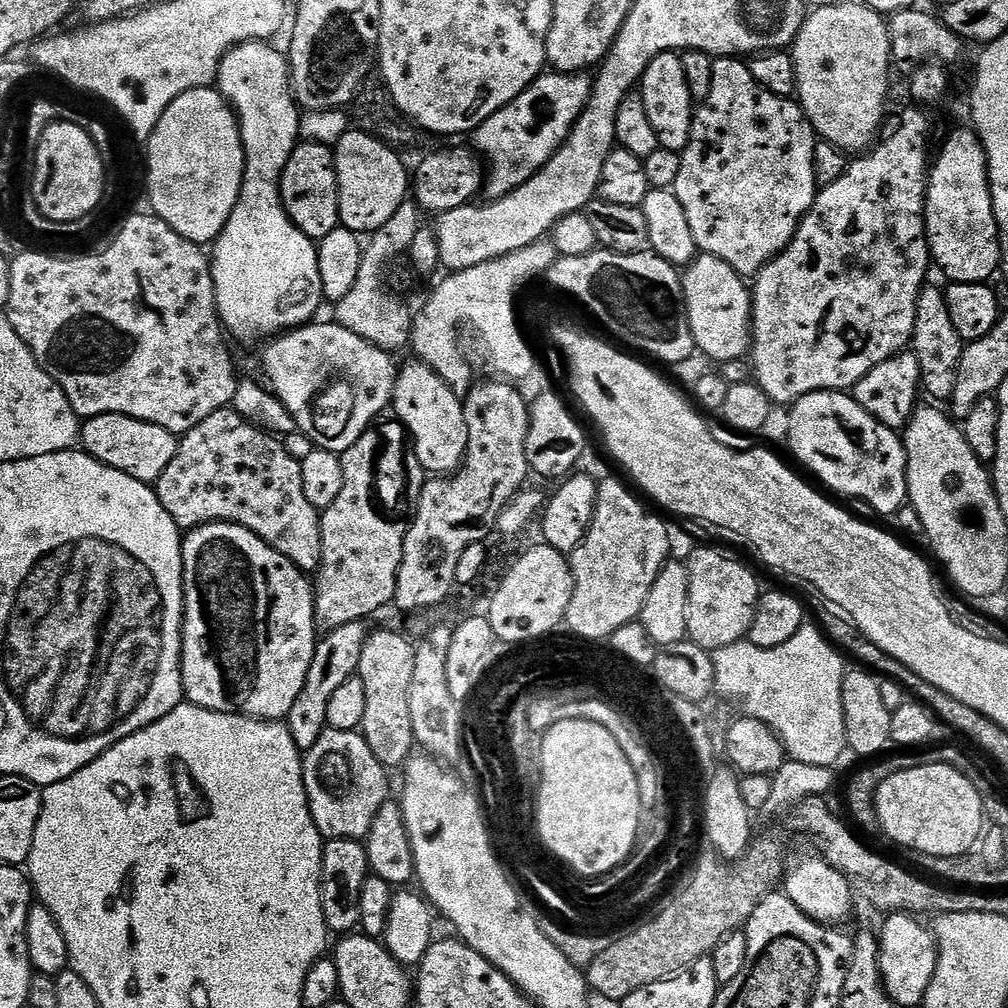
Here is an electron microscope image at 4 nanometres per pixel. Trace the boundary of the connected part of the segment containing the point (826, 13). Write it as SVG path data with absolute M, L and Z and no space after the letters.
M838 2L834 6L814 8L805 15L804 25L790 45L790 51L796 67L795 95L817 137L825 144L833 144L845 154L863 153L877 139L876 131L884 120L884 99L888 96L888 67L893 67L894 64L887 19L864 2Z

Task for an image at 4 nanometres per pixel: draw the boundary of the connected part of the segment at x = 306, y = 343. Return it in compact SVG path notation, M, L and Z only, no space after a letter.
M335 322L316 323L293 328L263 345L263 379L272 395L286 406L299 432L308 436L317 449L343 454L372 427L379 417L376 415L391 405L398 368L392 365L389 353L350 329Z

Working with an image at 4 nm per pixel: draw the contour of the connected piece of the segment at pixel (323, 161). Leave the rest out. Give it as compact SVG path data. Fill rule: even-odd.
M297 143L280 179L280 197L294 226L298 226L302 234L314 241L321 240L335 228L341 227L340 195L333 149L327 144Z

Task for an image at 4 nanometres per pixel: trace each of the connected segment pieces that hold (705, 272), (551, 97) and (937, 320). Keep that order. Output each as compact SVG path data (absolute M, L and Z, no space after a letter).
M707 254L697 255L696 259L691 264L683 269L684 272L684 304L682 300L682 311L688 316L688 331L692 334L692 343L697 349L700 348L712 360L721 360L722 363L728 364L731 360L745 359L746 353L750 348L750 333L752 331L752 295L747 283L742 279L740 273L735 272L734 269L726 262L722 262L717 256L709 256Z
M555 70L541 74L529 88L518 94L518 98L490 114L486 122L478 125L476 131L471 133L470 140L473 140L471 143L475 151L486 161L482 192L485 192L488 200L497 200L518 190L518 186L534 178L534 174L538 174L538 170L550 162L552 155L564 145L578 117L587 108L592 82L593 77L588 74Z
M931 286L921 288L916 303L910 351L918 358L920 383L925 393L929 392L936 400L951 401L964 346L965 341L961 340L958 330L954 330L954 322L950 322L950 310L946 306L944 292Z

